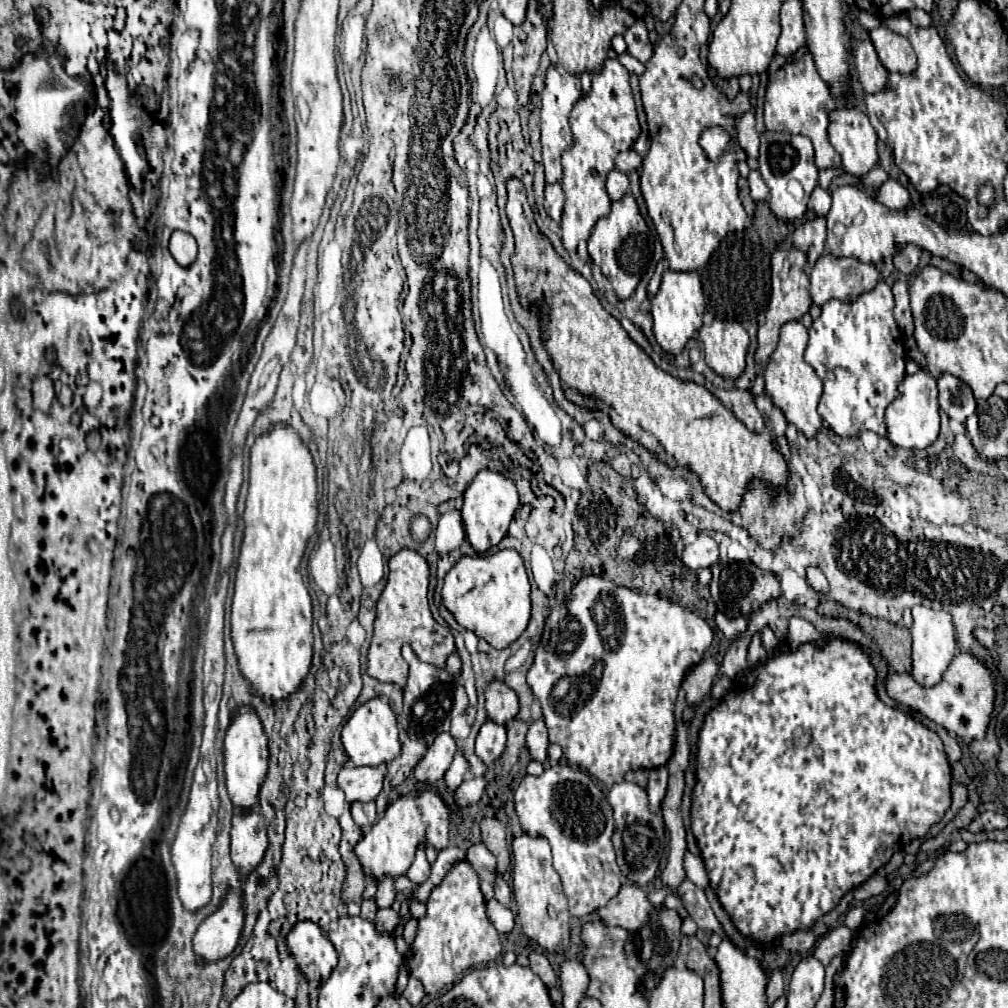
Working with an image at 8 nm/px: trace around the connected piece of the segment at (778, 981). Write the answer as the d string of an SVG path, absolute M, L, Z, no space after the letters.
M775 969L767 987L767 1003L773 1005L773 1001L777 1001L781 995L785 993L785 983L783 983L783 971Z

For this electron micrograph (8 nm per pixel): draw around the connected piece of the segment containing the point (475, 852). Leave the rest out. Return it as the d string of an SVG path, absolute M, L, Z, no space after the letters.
M479 843L479 845L473 845L469 851L467 851L467 861L475 867L477 875L479 875L479 881L481 881L481 891L483 891L483 897L487 901L493 899L493 881L495 881L495 857L491 855L491 851Z

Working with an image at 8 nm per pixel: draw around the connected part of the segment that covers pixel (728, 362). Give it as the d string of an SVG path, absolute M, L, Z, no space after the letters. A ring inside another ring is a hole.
M715 319L701 327L699 341L703 343L707 365L725 379L737 379L745 369L749 335L741 323Z

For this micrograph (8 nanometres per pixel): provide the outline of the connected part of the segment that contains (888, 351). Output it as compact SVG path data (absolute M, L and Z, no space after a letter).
M879 281L875 289L863 293L853 303L829 301L823 305L819 319L809 329L809 343L805 349L805 361L815 369L823 381L823 395L819 401L819 415L839 437L859 437L863 431L875 431L881 437L887 435L883 413L897 395L897 385L905 375L905 347L901 331L893 319L893 293L885 281Z

